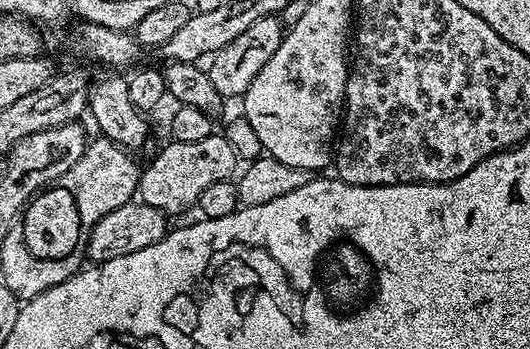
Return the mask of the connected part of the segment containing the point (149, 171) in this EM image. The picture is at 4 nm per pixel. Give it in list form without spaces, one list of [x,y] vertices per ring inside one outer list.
[[[217,132],[207,136],[207,140],[166,142],[166,146],[146,166],[144,163],[137,184],[140,201],[151,208],[161,210],[166,216],[181,214],[189,209],[192,211],[203,188],[232,179],[233,169],[239,165],[238,156],[231,148],[231,144]]]

